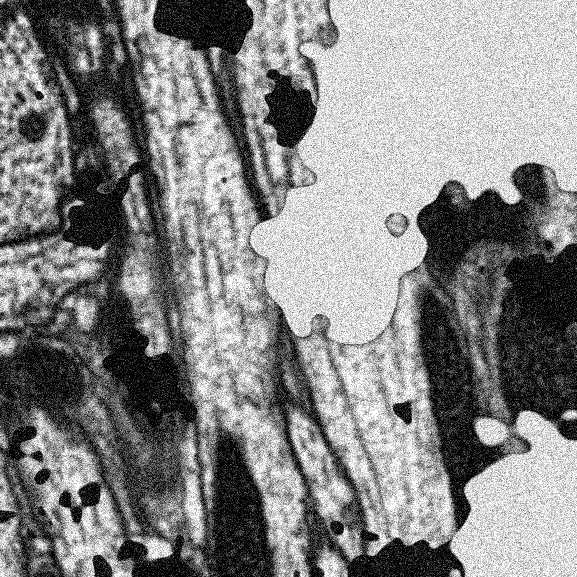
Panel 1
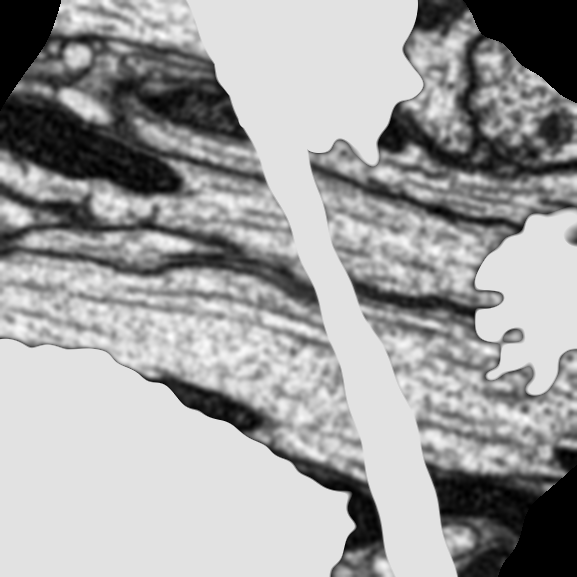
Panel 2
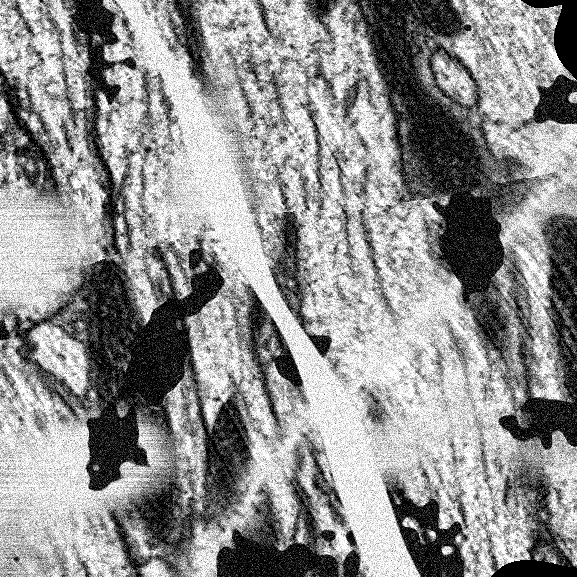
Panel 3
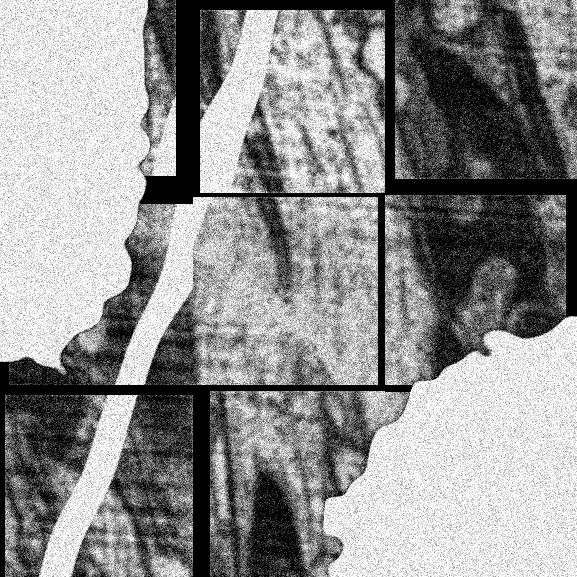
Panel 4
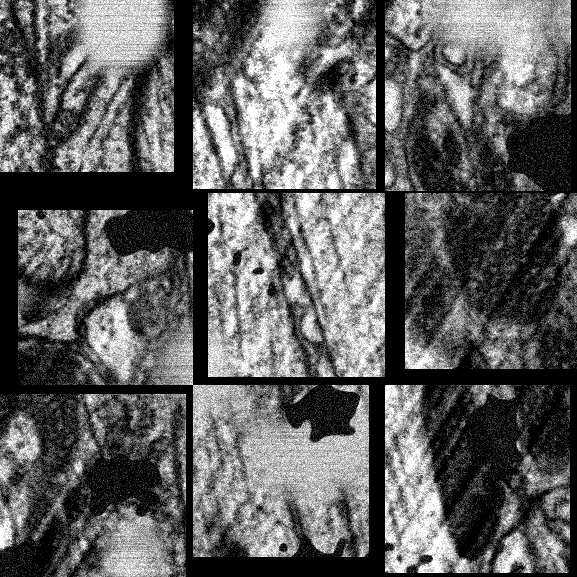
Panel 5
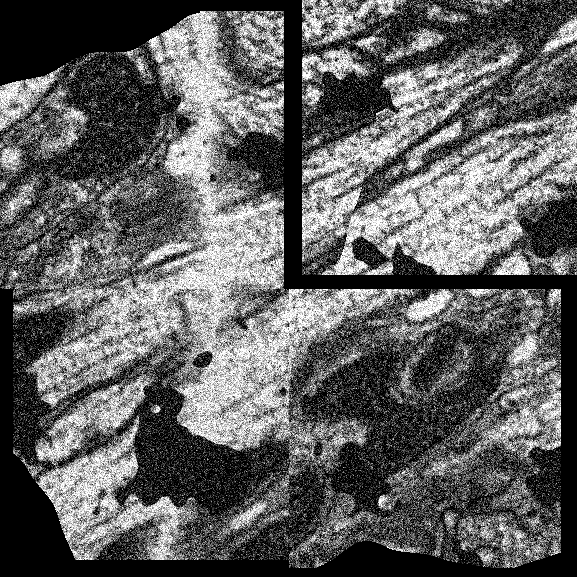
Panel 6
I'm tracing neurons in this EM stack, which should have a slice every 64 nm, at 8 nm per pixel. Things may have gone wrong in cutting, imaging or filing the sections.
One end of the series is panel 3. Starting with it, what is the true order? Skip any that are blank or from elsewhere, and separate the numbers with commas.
3, 2, 1, 4, 6, 5

